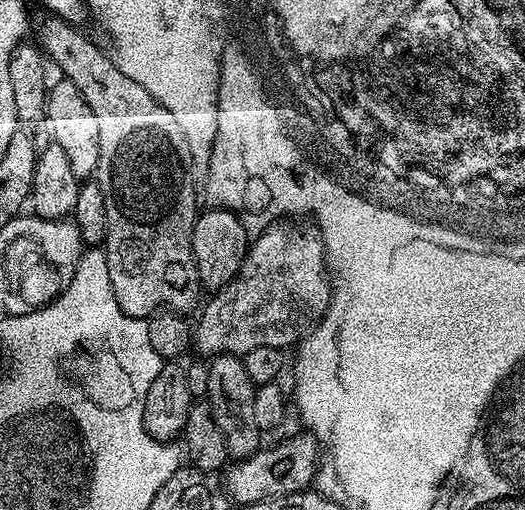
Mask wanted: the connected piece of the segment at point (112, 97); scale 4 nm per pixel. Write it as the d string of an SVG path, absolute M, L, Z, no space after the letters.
M46 17L46 20L38 27L38 39L36 43L44 52L47 60L51 64L54 63L62 70L61 74L76 85L76 89L80 89L84 93L84 101L88 101L88 105L92 109L92 113L96 113L96 126L100 133L100 161L96 172L96 182L100 189L100 194L104 196L104 213L106 214L106 242L104 244L104 252L108 265L108 281L112 285L112 293L116 297L116 301L120 305L120 309L125 315L131 315L134 319L146 319L155 314L159 309L165 309L170 313L187 313L194 306L197 308L198 294L204 291L198 270L196 269L196 261L194 260L194 250L192 249L192 237L194 236L194 220L199 214L200 207L194 204L194 179L192 174L190 158L190 147L186 144L184 133L180 133L180 125L176 125L176 117L172 117L172 113L168 109L164 109L164 105L157 103L148 93L148 89L144 89L144 85L140 85L136 81L132 81L132 77L128 77L128 73L124 73L118 68L117 62L109 54L106 55L82 32L75 24L65 23L64 20L57 17Z

